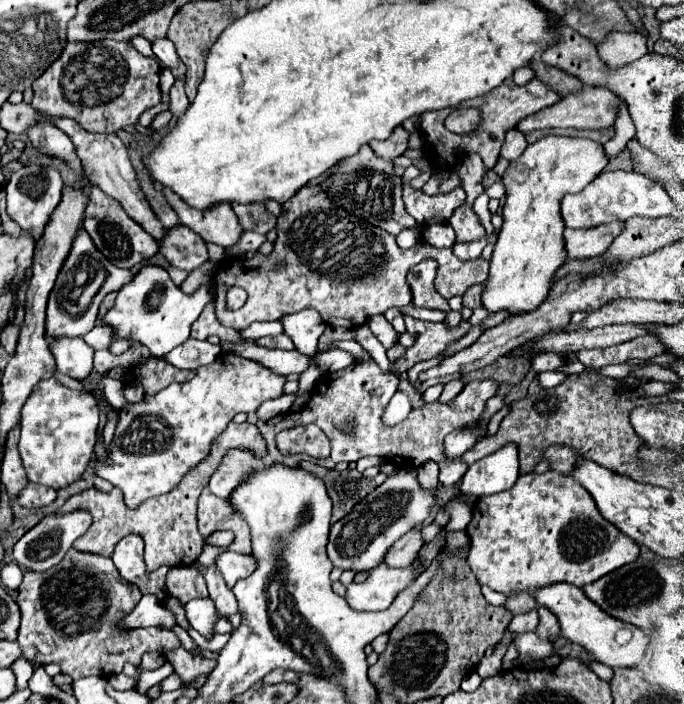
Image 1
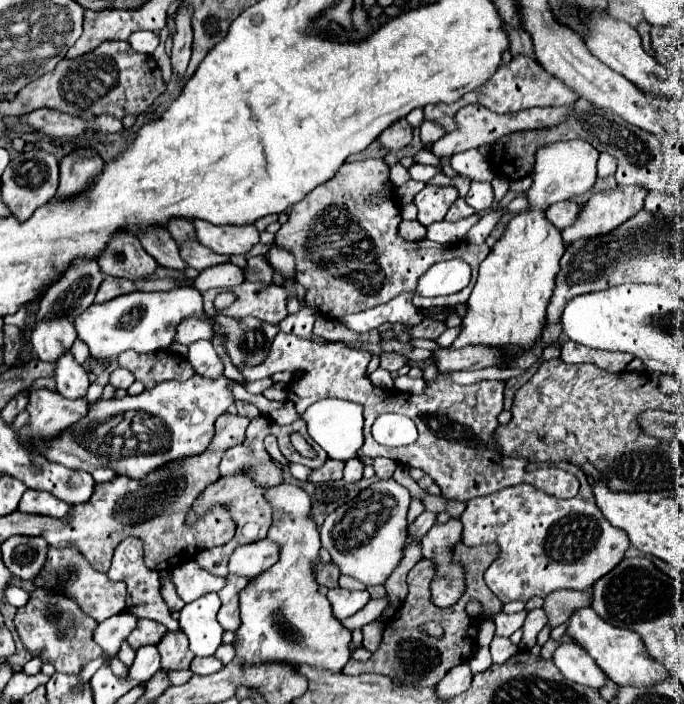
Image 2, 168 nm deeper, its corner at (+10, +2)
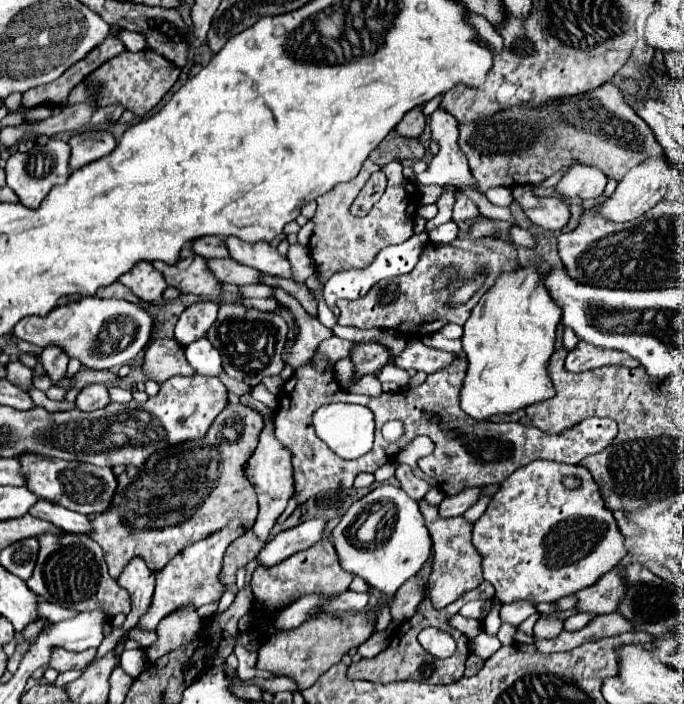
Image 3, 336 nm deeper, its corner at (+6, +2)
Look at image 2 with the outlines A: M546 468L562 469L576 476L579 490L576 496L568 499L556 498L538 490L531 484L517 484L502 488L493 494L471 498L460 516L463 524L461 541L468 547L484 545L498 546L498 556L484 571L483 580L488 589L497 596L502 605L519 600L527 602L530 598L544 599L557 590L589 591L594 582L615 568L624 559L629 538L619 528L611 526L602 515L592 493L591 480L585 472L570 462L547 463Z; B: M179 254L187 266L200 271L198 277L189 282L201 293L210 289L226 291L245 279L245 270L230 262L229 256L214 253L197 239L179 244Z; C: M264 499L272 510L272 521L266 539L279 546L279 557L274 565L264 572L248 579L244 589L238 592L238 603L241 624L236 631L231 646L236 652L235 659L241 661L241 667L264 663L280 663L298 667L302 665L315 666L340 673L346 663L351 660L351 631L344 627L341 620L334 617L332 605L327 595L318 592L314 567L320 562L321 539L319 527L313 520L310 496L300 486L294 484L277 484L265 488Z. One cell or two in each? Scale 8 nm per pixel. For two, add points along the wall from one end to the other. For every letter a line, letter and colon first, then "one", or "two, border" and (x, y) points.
A: one
B: two, border (228, 261), (209, 265), (200, 271)
C: one

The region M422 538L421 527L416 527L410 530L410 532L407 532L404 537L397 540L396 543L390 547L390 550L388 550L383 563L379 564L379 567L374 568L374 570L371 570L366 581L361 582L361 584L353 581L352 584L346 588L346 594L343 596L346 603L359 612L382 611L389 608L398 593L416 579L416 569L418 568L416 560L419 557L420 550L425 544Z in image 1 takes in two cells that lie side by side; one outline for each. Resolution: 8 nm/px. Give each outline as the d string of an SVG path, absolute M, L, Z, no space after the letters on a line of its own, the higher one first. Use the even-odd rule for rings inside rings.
M421 527L413 528L390 547L383 563L391 568L406 568L415 564L425 544L422 538Z
M381 563L369 573L366 581L352 582L346 588L344 599L354 610L382 611L389 608L404 588L416 579L417 564L406 568L391 568Z

